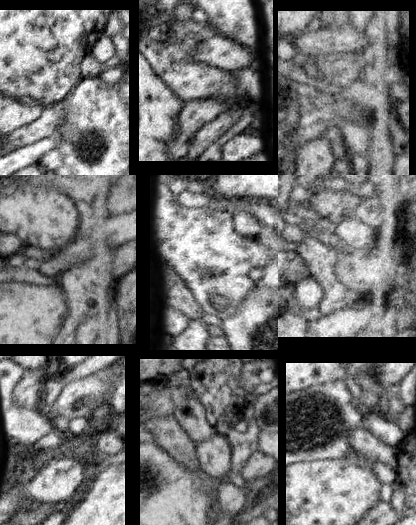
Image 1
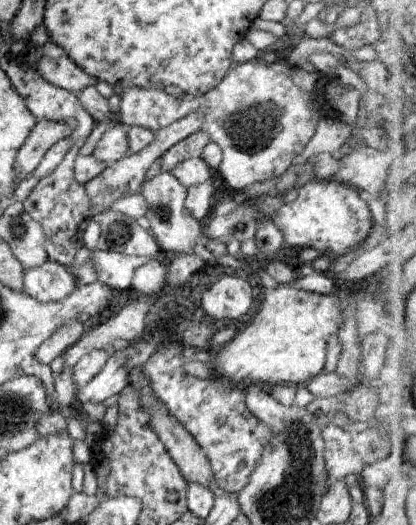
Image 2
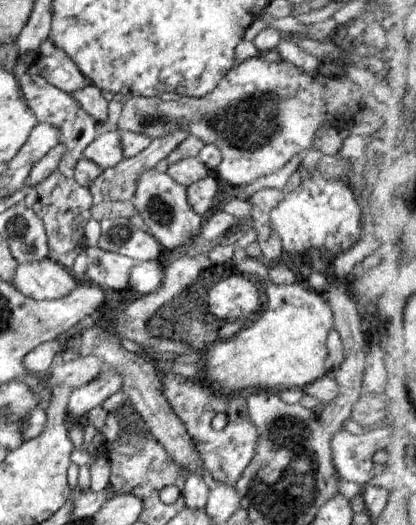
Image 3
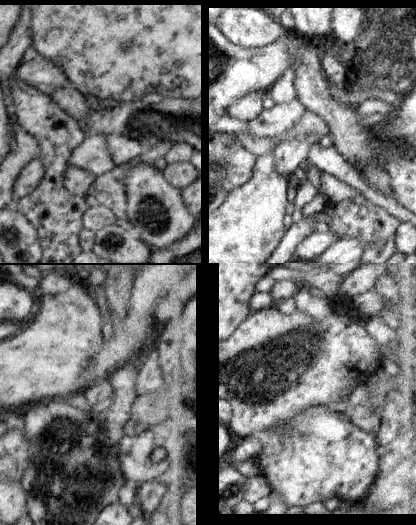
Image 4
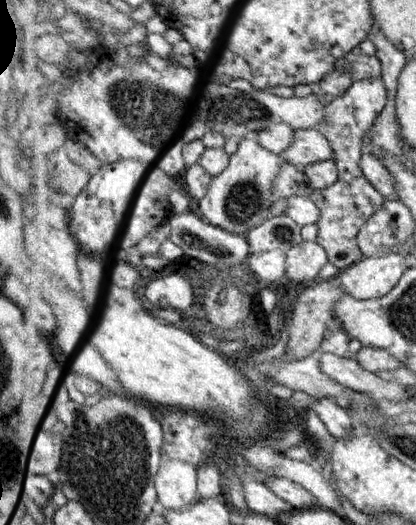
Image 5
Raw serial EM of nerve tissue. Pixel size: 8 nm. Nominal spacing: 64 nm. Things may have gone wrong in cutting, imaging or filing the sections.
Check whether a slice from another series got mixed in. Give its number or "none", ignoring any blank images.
none

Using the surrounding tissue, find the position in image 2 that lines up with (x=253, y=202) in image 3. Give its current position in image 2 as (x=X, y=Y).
(x=252, y=206)

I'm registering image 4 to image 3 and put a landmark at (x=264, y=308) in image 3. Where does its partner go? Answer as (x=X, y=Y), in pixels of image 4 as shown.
(x=38, y=312)

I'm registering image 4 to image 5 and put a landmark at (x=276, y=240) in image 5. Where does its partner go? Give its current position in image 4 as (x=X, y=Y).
(x=118, y=251)

